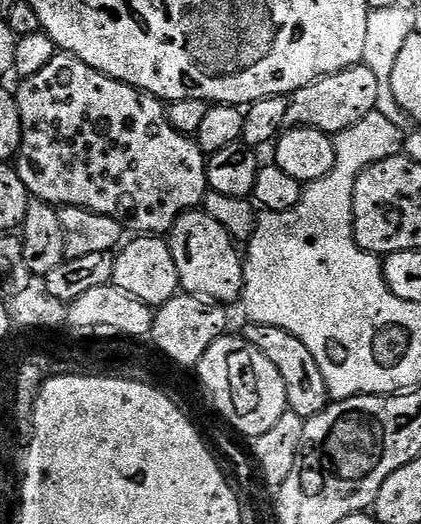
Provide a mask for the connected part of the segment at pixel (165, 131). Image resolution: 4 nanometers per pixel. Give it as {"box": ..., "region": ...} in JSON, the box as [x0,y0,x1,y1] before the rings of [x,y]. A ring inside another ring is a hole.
{"box":[16,53,208,236],"region":[[[55,53],[52,60],[48,60],[47,66],[40,68],[36,76],[28,76],[17,83],[16,97],[18,99],[18,111],[20,112],[20,124],[22,125],[22,146],[16,155],[16,169],[24,188],[30,193],[31,199],[46,202],[55,208],[64,206],[79,206],[92,212],[100,212],[104,216],[112,216],[123,227],[134,229],[146,236],[165,235],[176,224],[181,214],[188,210],[197,210],[203,205],[208,193],[206,184],[207,155],[202,153],[197,141],[189,134],[182,134],[172,126],[166,115],[166,106],[161,98],[138,90],[134,86],[124,84],[71,54]]]}

